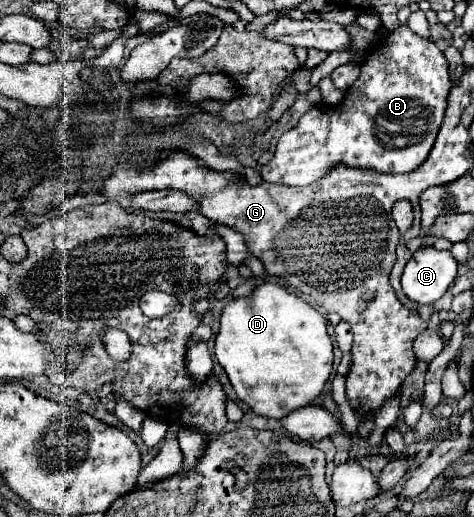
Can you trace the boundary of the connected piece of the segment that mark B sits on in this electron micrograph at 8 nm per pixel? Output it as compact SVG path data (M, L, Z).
M405 24L397 30L383 36L363 58L361 74L345 92L345 98L335 104L317 104L307 114L301 116L299 124L285 132L279 142L275 156L269 164L261 168L263 180L271 184L285 184L285 186L309 186L323 174L329 174L335 166L351 166L351 168L367 168L385 174L405 174L409 170L419 168L431 146L435 144L439 126L445 116L447 96L451 90L451 78L447 70L445 54L433 44L431 38L423 38L411 32Z

